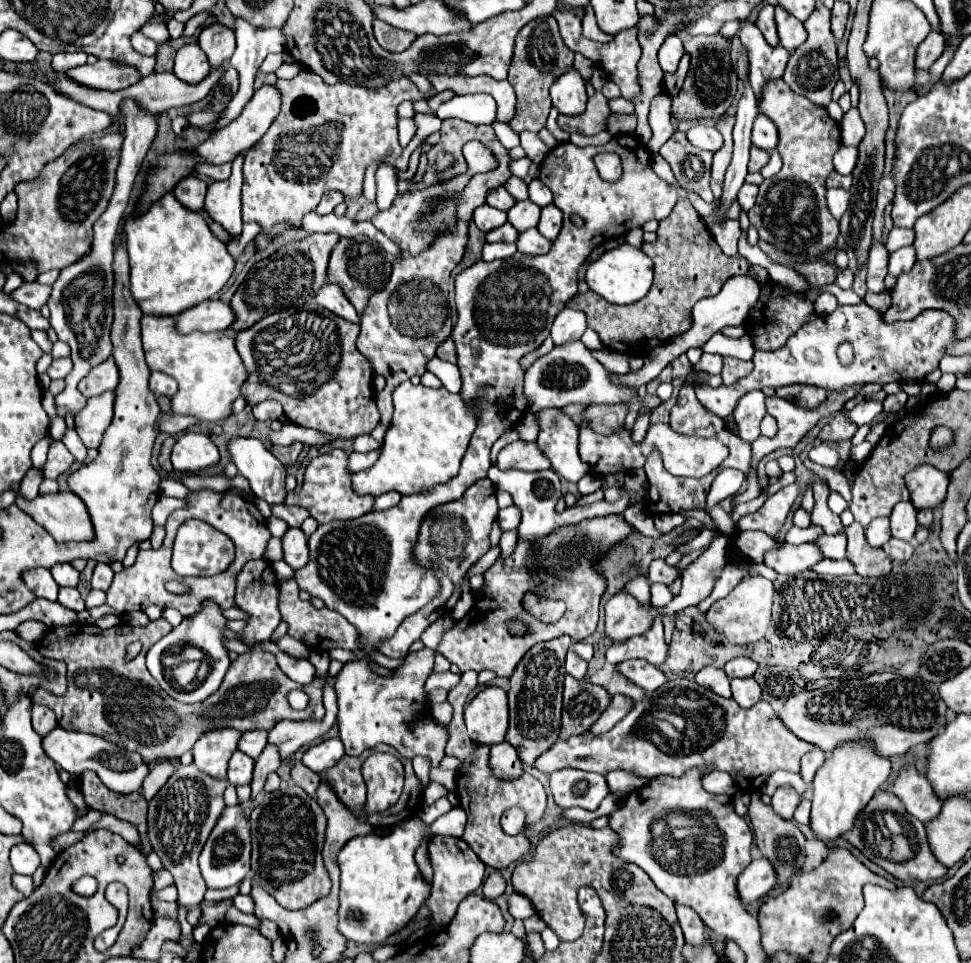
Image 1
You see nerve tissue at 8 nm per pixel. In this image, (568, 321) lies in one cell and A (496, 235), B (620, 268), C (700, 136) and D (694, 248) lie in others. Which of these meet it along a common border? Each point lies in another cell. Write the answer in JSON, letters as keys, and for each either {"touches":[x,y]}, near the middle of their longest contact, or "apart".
{"A":"apart","B":"apart","C":"apart","D":{"touches":[583,311]}}

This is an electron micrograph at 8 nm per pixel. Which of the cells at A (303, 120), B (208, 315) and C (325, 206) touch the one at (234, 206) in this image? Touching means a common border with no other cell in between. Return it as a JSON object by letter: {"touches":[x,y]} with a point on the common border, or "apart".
{"A":{"touches":[241,190]},"B":"apart","C":"apart"}

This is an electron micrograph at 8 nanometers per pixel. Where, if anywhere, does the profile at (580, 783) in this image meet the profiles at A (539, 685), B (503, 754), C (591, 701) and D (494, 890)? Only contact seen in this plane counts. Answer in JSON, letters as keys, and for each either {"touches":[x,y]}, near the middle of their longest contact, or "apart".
{"A":"apart","B":"apart","C":"apart","D":"apart"}

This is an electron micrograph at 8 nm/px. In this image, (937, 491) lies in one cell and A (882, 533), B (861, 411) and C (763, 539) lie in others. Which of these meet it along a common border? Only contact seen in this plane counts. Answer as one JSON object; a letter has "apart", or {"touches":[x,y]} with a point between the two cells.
{"A":"apart","B":"apart","C":"apart"}

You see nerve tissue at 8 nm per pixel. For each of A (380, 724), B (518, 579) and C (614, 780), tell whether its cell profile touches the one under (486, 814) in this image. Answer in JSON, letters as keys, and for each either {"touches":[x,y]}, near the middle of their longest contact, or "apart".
{"A":{"touches":[447,740]},"B":{"touches":[469,670]},"C":"apart"}

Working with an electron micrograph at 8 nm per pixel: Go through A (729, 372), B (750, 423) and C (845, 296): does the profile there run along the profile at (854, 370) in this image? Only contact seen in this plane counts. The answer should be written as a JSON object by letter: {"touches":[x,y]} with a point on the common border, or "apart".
{"A":{"touches":[743,376]},"B":{"touches":[743,396]},"C":{"touches":[851,304]}}

